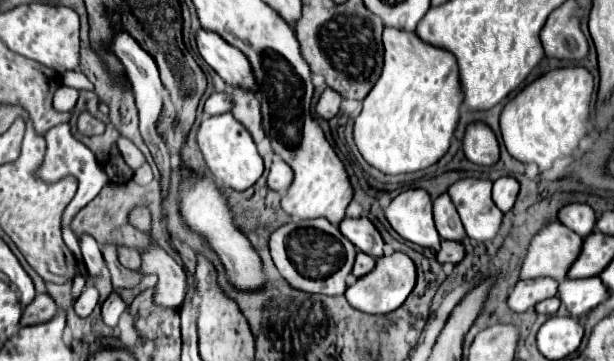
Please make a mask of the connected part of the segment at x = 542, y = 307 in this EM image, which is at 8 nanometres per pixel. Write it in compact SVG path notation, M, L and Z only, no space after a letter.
M554 296L554 298L548 298L548 300L542 300L536 304L536 312L542 312L542 314L556 314L560 306L560 300Z

